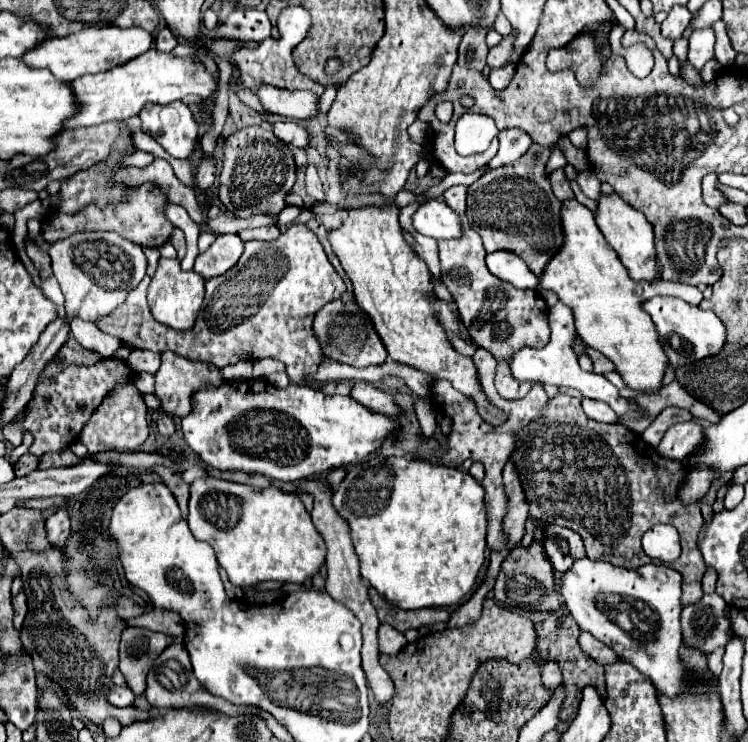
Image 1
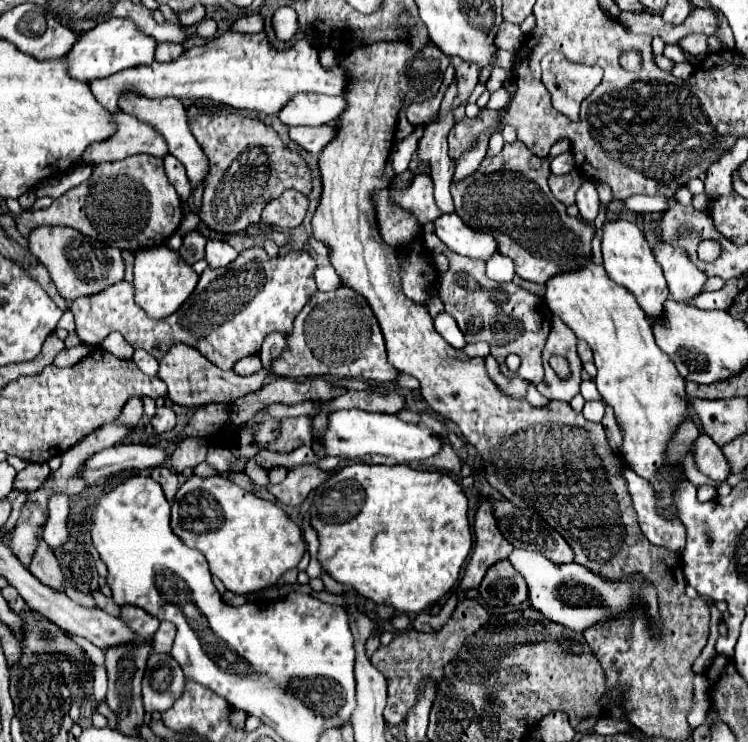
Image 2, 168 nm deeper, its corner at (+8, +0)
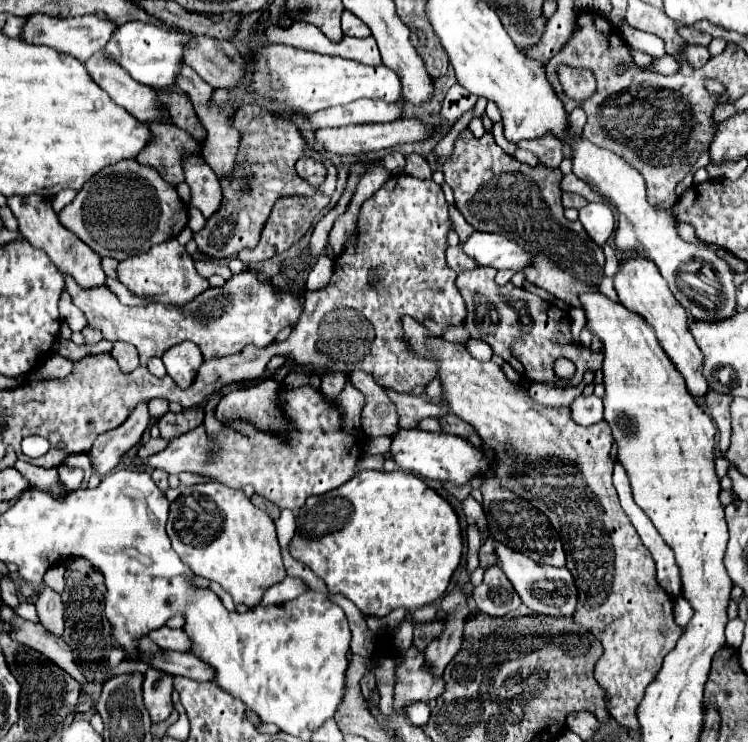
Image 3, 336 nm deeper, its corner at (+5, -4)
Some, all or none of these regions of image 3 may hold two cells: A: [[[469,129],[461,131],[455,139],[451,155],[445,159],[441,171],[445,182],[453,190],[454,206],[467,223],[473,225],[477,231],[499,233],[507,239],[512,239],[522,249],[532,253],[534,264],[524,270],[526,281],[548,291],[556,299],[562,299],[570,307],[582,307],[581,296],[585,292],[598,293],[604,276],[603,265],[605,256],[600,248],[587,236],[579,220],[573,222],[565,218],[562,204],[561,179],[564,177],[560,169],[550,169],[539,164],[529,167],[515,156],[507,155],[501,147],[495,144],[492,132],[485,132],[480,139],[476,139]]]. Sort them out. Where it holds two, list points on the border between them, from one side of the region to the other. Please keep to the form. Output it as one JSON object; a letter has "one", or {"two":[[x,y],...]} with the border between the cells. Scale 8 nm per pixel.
{"A":"one"}

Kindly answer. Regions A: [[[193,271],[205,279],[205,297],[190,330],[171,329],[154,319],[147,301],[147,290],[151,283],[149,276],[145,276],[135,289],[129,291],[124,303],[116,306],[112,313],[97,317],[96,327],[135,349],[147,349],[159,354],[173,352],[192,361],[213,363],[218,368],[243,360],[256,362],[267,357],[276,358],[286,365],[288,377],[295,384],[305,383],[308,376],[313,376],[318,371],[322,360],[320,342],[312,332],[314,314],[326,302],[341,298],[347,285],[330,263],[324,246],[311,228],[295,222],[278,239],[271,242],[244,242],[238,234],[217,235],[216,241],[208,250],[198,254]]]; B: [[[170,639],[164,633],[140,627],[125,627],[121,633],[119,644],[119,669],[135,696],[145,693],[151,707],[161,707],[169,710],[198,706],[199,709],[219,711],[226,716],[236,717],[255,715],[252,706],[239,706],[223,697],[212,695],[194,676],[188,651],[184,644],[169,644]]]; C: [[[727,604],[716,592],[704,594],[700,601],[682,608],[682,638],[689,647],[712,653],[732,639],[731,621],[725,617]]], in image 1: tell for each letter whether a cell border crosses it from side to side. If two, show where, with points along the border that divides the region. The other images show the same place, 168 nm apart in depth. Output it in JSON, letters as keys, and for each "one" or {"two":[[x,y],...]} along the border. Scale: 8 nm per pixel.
{"A":{"two":[[245,242],[239,258],[231,267],[221,274],[211,276],[205,280]]},"B":{"two":[[168,643],[153,661],[147,672],[145,692]]},"C":"one"}

